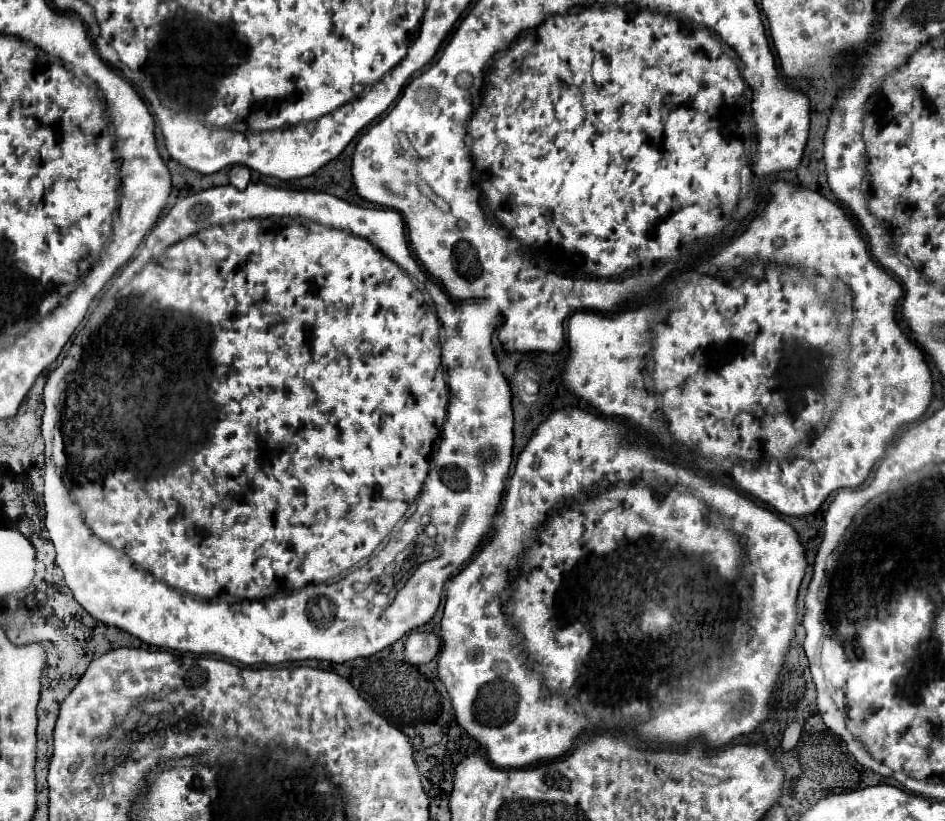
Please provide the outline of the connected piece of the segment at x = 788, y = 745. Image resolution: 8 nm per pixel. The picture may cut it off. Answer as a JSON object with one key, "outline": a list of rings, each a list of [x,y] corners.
{"outline":[[[791,723],[791,725],[787,727],[787,731],[785,731],[785,735],[783,735],[781,751],[783,751],[783,753],[791,751],[791,749],[797,745],[799,737],[801,737],[801,725],[799,725],[799,723]]]}

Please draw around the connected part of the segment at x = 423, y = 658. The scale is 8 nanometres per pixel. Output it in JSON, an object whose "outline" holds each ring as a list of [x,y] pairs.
{"outline":[[[413,631],[405,641],[405,659],[411,665],[423,665],[423,663],[429,663],[439,653],[439,649],[441,649],[441,643],[437,635]]]}

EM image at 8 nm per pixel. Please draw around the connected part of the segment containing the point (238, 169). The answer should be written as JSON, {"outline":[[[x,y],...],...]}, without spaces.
{"outline":[[[235,165],[235,167],[229,171],[229,181],[231,181],[233,187],[245,189],[247,183],[249,183],[249,169],[243,167],[243,165]]]}

